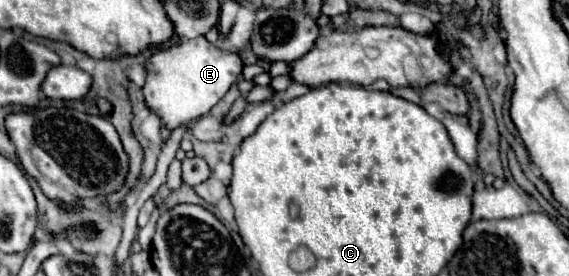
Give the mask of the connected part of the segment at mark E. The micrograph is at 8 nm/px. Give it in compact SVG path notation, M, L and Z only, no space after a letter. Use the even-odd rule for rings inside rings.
M202 35L178 41L168 49L158 49L146 63L146 83L142 87L146 107L162 119L162 125L168 131L172 131L178 125L208 115L208 111L236 83L242 67L244 65L236 53L218 49Z

